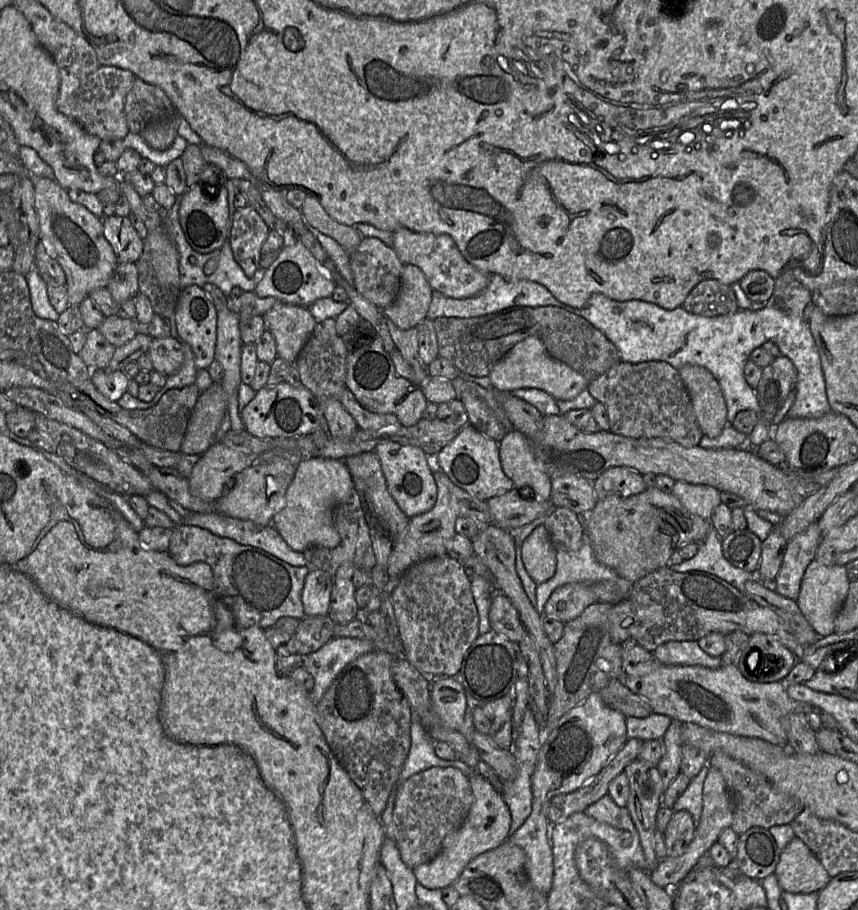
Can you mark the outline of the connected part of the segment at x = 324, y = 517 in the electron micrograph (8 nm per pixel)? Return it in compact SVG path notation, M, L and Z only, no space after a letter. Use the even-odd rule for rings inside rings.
M325 457L304 458L296 467L283 501L272 517L271 525L295 551L303 552L309 546L334 548L341 538L334 527L332 511L337 504L349 500L353 489L351 475L342 460Z

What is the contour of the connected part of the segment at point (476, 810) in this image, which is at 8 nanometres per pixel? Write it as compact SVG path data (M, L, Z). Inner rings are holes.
M478 772L469 775L468 779L474 799L465 821L444 838L442 848L434 859L412 869L417 882L427 889L452 886L472 859L499 847L508 839L511 814L501 792Z

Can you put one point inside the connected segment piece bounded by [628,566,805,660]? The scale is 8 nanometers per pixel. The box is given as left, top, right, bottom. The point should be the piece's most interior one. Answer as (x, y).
(670, 606)

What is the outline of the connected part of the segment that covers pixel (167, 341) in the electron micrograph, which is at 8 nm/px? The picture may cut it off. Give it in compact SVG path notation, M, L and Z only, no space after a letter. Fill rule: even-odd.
M171 336L152 339L146 355L151 360L152 370L167 377L178 372L184 362L183 349Z

